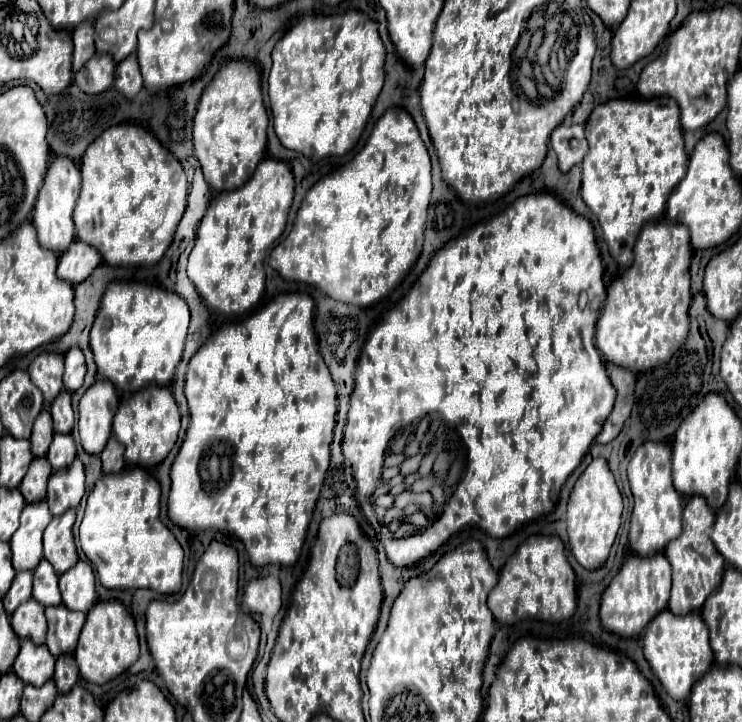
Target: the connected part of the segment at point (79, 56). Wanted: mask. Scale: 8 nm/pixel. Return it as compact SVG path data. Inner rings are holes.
M84 21L84 25L78 25L72 31L72 39L74 39L74 71L78 71L96 53L94 23Z

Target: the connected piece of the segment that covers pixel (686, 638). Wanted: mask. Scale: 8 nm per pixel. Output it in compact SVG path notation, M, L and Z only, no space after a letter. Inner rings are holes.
M662 609L644 629L642 635L644 657L650 663L654 675L660 679L668 695L676 701L684 701L692 689L692 685L710 669L714 661L714 653L708 643L708 627L698 611L690 611L686 615L674 615L670 609Z

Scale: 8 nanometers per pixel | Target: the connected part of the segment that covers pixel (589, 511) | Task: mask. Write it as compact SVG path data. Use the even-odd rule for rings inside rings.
M598 457L578 477L568 497L568 509L566 509L570 549L582 567L598 569L600 565L604 565L620 527L620 515L622 515L622 495L618 491L616 479L608 469L606 459Z

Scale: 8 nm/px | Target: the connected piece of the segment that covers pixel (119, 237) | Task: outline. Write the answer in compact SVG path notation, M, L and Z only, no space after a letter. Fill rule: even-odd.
M114 125L88 145L80 161L80 171L82 191L74 209L76 239L94 245L108 265L156 265L172 243L176 225L186 209L188 181L182 163L144 127Z

